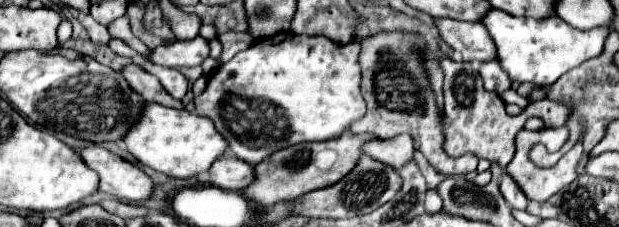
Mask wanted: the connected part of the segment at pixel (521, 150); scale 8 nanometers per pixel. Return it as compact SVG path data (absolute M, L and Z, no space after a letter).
M526 128L520 130L520 134L516 134L516 154L514 154L512 162L510 162L508 168L506 168L506 172L514 178L514 182L522 186L522 192L526 194L528 200L548 200L550 196L554 196L558 190L566 188L566 186L578 176L578 174L576 174L576 164L578 164L578 158L580 158L580 154L582 154L580 142L576 142L576 146L574 146L570 152L566 152L566 154L562 156L562 160L558 160L558 164L552 166L552 168L538 168L538 166L534 166L534 164L530 162L528 150L530 150L530 146L532 146L534 142L542 140L544 130L550 130L550 128L542 128L542 130L536 130L536 132L526 130Z

